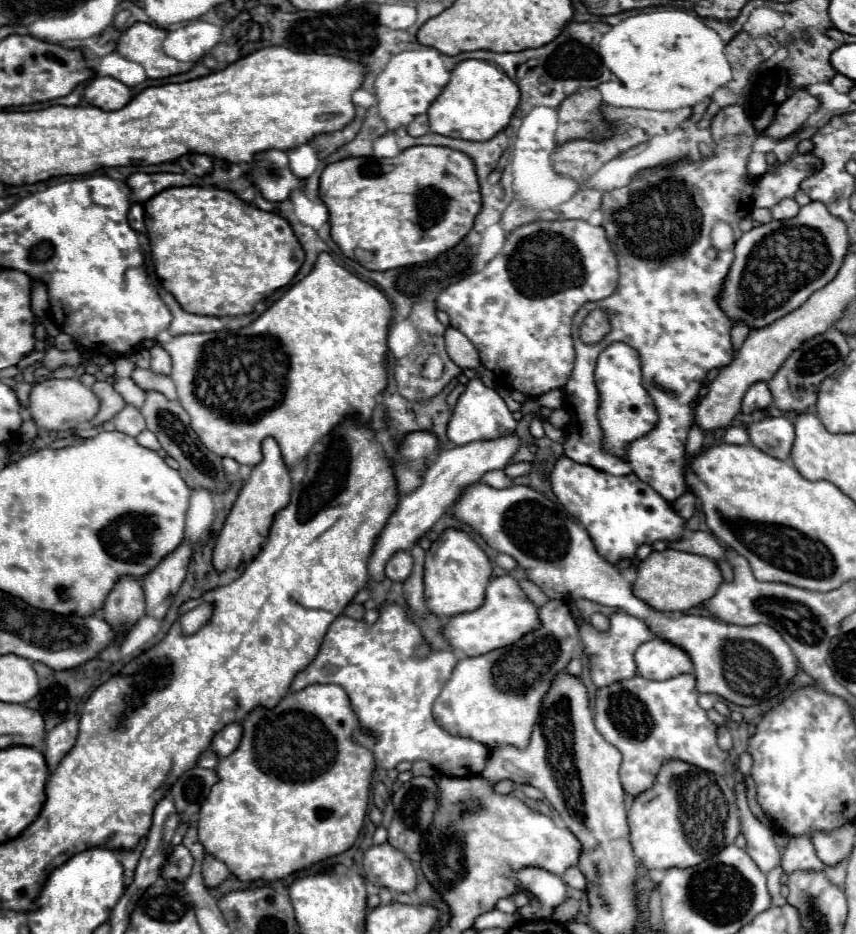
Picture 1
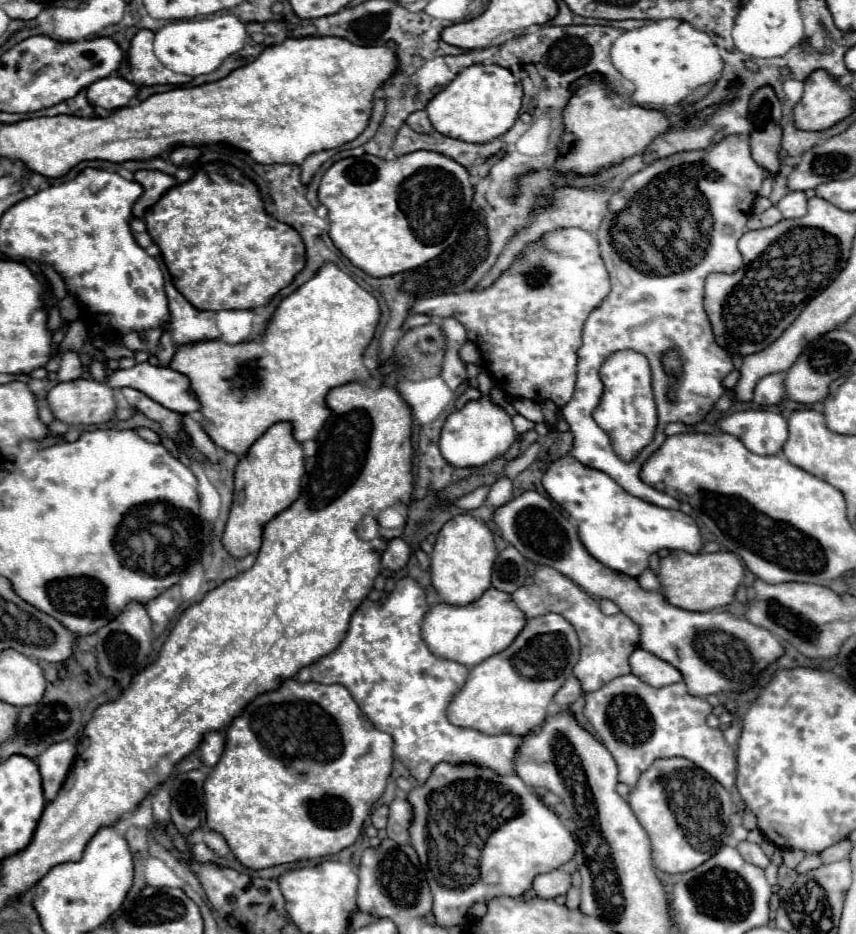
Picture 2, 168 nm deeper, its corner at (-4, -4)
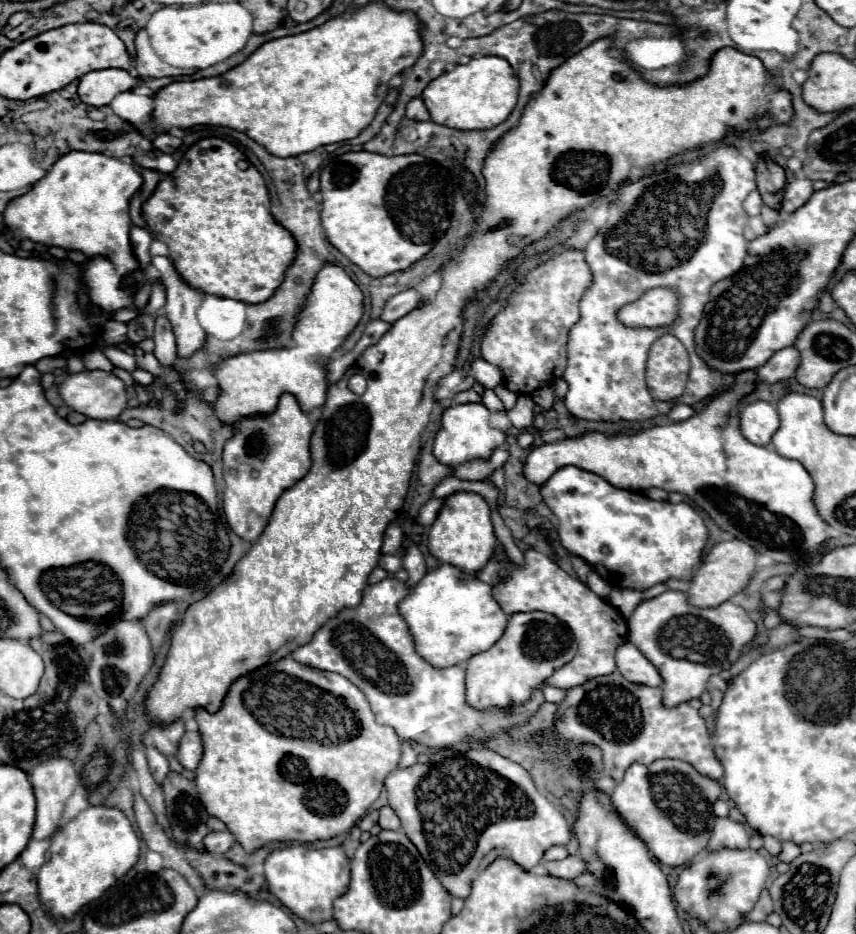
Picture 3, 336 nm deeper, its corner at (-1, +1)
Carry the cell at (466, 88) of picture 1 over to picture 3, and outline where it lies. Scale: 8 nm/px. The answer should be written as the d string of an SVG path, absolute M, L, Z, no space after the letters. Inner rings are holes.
M480 56L472 58L468 64L458 64L454 70L432 80L422 92L422 100L436 124L456 130L488 130L502 124L514 110L518 88L518 76L504 58Z

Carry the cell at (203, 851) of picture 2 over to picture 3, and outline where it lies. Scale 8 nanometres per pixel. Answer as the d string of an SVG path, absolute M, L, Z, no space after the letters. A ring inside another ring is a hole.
M222 830L222 832L210 832L206 838L204 838L204 844L208 848L210 854L224 854L230 850L230 846L234 844L234 836L232 832L228 830Z

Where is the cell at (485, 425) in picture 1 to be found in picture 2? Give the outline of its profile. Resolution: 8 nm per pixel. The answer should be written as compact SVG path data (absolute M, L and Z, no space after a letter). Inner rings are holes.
M481 371L477 381L479 381L481 397L475 401L469 401L463 409L451 413L441 431L441 441L439 441L441 453L455 467L481 467L505 455L505 451L517 441L517 431L511 423L509 413L503 407L495 405L489 397L489 391L493 387L491 375L487 371Z

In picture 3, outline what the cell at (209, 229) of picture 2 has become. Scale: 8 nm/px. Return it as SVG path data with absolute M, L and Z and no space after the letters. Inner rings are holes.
M218 136L202 138L184 152L178 168L166 174L158 182L154 194L146 200L142 216L154 236L170 248L170 258L180 276L206 294L234 298L248 304L264 302L282 284L284 272L288 264L292 264L292 256L296 256L292 234L270 214L270 198L262 174L246 162L242 150Z

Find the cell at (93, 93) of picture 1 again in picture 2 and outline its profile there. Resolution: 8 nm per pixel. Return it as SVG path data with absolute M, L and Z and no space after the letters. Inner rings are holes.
M111 75L105 79L95 81L93 85L87 87L87 99L91 105L103 107L103 109L121 109L127 107L129 103L133 103L137 89L131 81L119 77L119 75Z

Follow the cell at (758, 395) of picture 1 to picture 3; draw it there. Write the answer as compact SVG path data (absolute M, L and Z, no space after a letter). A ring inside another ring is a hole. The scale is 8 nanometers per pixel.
M790 346L774 352L772 358L756 370L756 374L758 374L758 380L772 384L772 382L792 378L798 366L800 366L800 352L794 346Z

